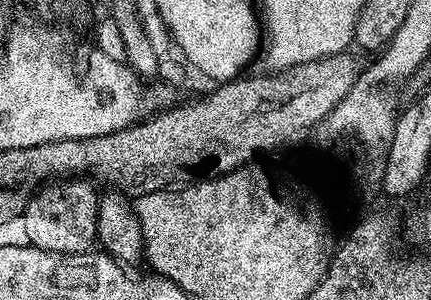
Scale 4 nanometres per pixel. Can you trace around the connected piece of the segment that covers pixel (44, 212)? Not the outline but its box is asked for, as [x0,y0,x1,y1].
[20,176,100,254]

